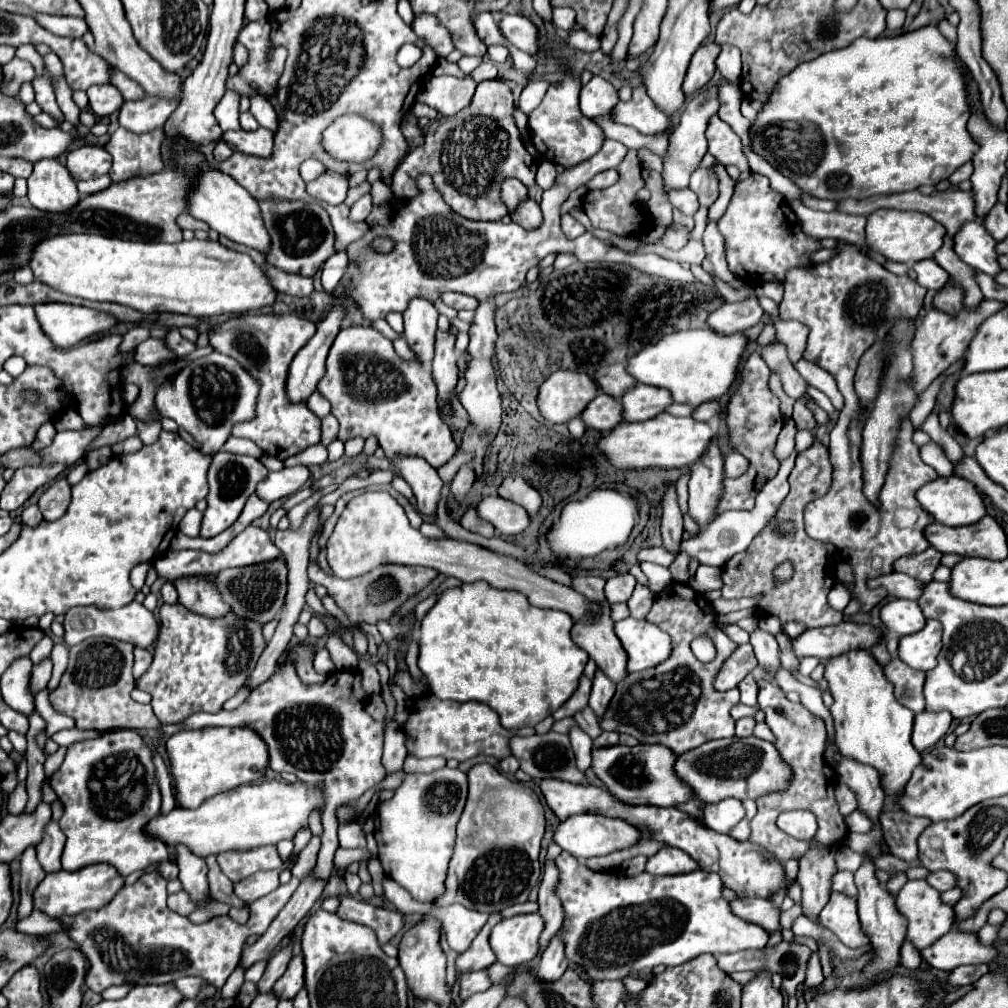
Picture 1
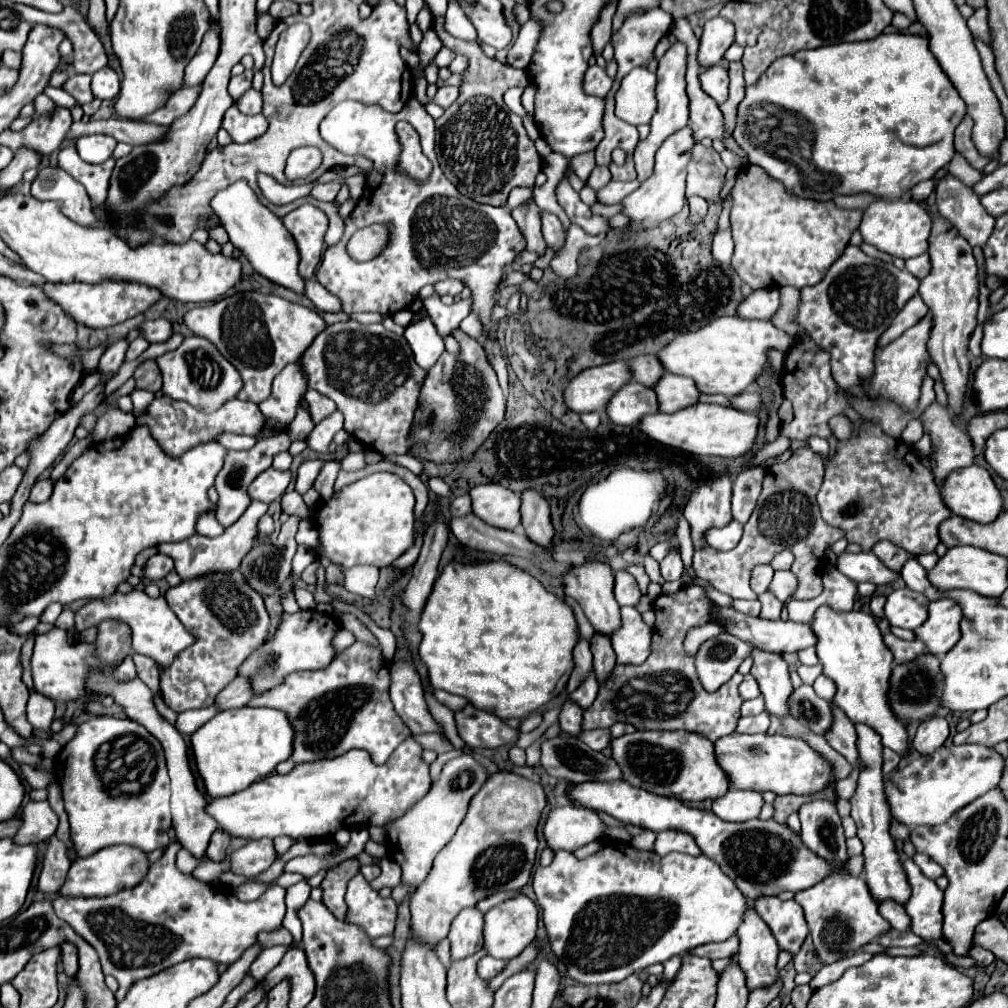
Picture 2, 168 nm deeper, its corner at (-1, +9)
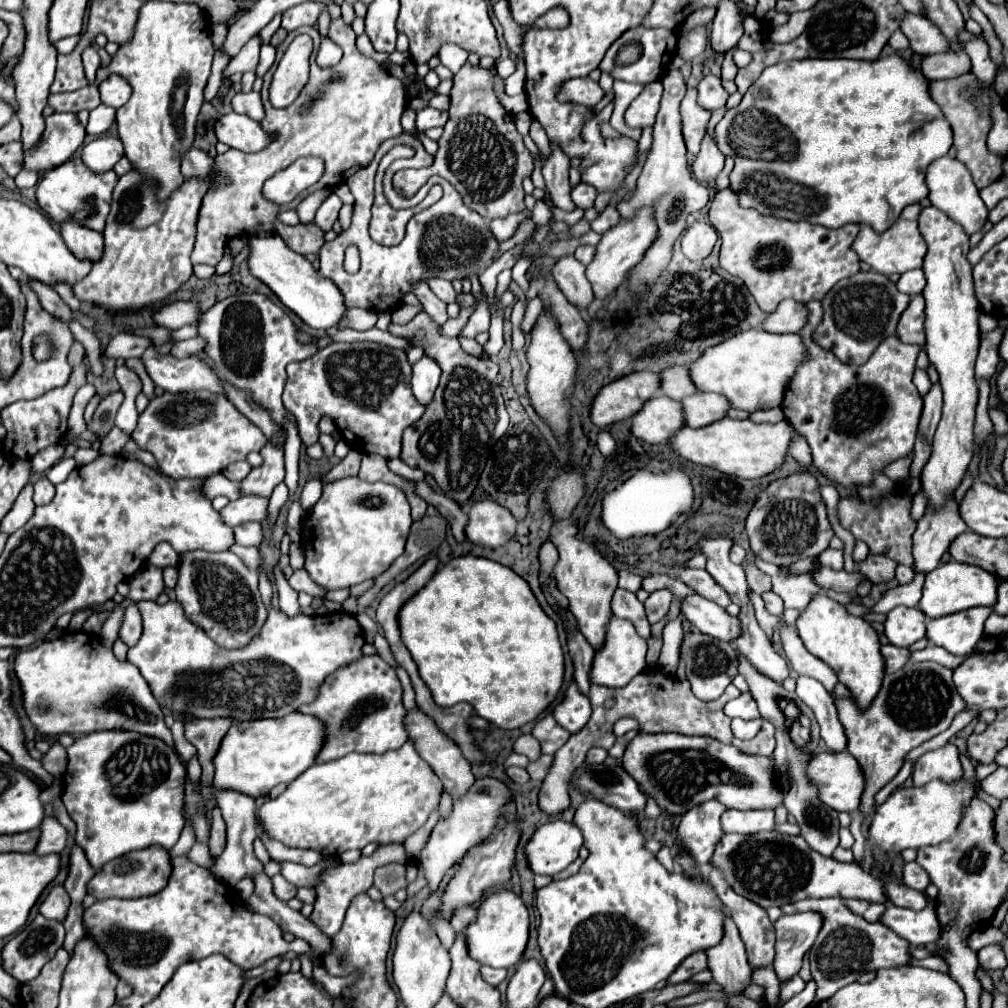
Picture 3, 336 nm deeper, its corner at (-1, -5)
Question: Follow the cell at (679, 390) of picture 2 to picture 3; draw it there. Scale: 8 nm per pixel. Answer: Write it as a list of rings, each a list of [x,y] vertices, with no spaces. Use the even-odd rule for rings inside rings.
[[[695,392],[691,396],[685,396],[681,404],[683,404],[683,420],[689,428],[701,428],[715,420],[721,420],[725,418],[725,412],[729,408],[723,396],[711,392]]]

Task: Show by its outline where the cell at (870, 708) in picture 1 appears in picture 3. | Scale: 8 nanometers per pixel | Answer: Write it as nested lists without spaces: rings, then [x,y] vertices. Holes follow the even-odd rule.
[[[817,594],[797,618],[797,632],[805,648],[835,670],[839,682],[849,688],[857,708],[861,712],[867,710],[877,696],[885,676],[885,658],[879,650],[881,644],[875,628],[859,616],[851,616],[839,602],[831,600],[829,596]]]

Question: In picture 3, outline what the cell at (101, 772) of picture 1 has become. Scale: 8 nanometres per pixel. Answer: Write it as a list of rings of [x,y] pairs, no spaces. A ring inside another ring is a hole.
[[[101,730],[101,732],[91,732],[91,734],[85,734],[81,738],[75,740],[75,744],[71,748],[67,748],[67,754],[69,754],[69,764],[67,764],[67,770],[65,774],[61,776],[63,780],[63,804],[69,812],[69,816],[73,818],[73,822],[77,824],[77,844],[83,848],[89,864],[95,868],[95,870],[101,870],[103,864],[119,858],[119,856],[125,856],[127,852],[133,852],[133,850],[141,850],[141,848],[151,848],[151,846],[161,846],[163,850],[169,850],[177,840],[179,840],[179,834],[183,830],[183,784],[185,784],[185,766],[179,762],[177,754],[167,748],[167,744],[163,744],[159,738],[151,738],[151,736],[143,736],[139,732],[127,732],[127,730]]]

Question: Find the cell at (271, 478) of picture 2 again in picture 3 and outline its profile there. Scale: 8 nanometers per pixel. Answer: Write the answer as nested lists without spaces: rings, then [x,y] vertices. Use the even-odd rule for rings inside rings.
[[[241,496],[239,500],[229,502],[223,510],[223,522],[229,526],[237,526],[241,522],[263,522],[267,518],[267,506],[269,506],[269,498],[263,496]]]

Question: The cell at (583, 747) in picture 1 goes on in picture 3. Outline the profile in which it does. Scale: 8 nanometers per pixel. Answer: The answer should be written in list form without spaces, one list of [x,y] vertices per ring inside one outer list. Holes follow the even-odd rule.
[[[573,682],[571,688],[565,692],[565,700],[555,706],[553,716],[555,716],[557,724],[559,724],[561,728],[565,728],[569,734],[579,732],[579,730],[587,724],[587,720],[589,720],[589,716],[591,716],[589,698],[583,696],[583,694],[575,688],[575,682]]]

